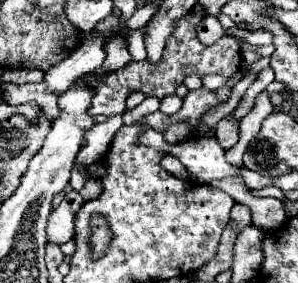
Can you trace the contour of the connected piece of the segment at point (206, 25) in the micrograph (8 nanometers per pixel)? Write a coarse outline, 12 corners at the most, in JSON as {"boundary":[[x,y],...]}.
{"boundary":[[207,16],[199,24],[199,42],[211,46],[225,30],[221,22]]}

